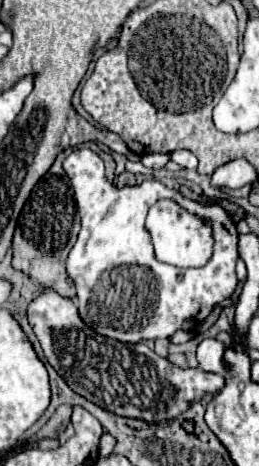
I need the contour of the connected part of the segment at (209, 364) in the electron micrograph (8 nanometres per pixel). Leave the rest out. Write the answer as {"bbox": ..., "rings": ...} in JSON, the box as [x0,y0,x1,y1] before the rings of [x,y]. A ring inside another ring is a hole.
{"bbox":[196,339,226,373],"rings":[[[202,339],[198,349],[196,349],[196,359],[200,369],[208,371],[208,373],[226,373],[226,365],[222,361],[226,345],[216,341],[216,339]]]}

